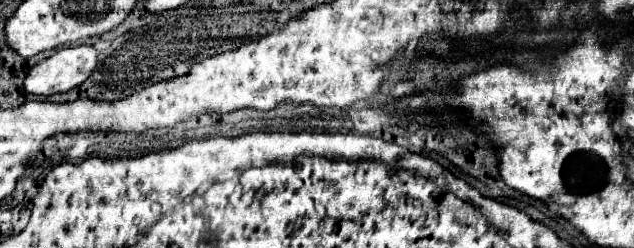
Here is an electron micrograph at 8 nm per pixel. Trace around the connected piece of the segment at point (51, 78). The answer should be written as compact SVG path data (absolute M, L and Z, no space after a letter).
M93 45L65 47L55 55L33 65L23 81L23 89L31 95L49 97L79 87L93 73L97 51Z

